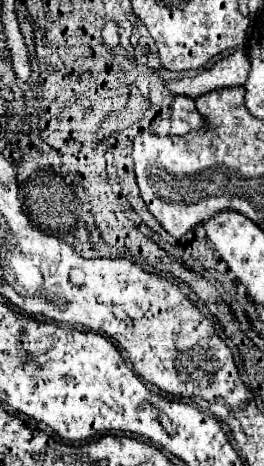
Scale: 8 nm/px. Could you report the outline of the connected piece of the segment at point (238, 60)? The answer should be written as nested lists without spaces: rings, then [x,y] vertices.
[[[236,48],[234,52],[218,60],[210,70],[202,70],[194,78],[184,78],[184,82],[170,80],[166,82],[166,88],[174,94],[198,98],[200,94],[206,94],[216,88],[242,86],[246,80],[248,80],[248,54],[246,48]]]

